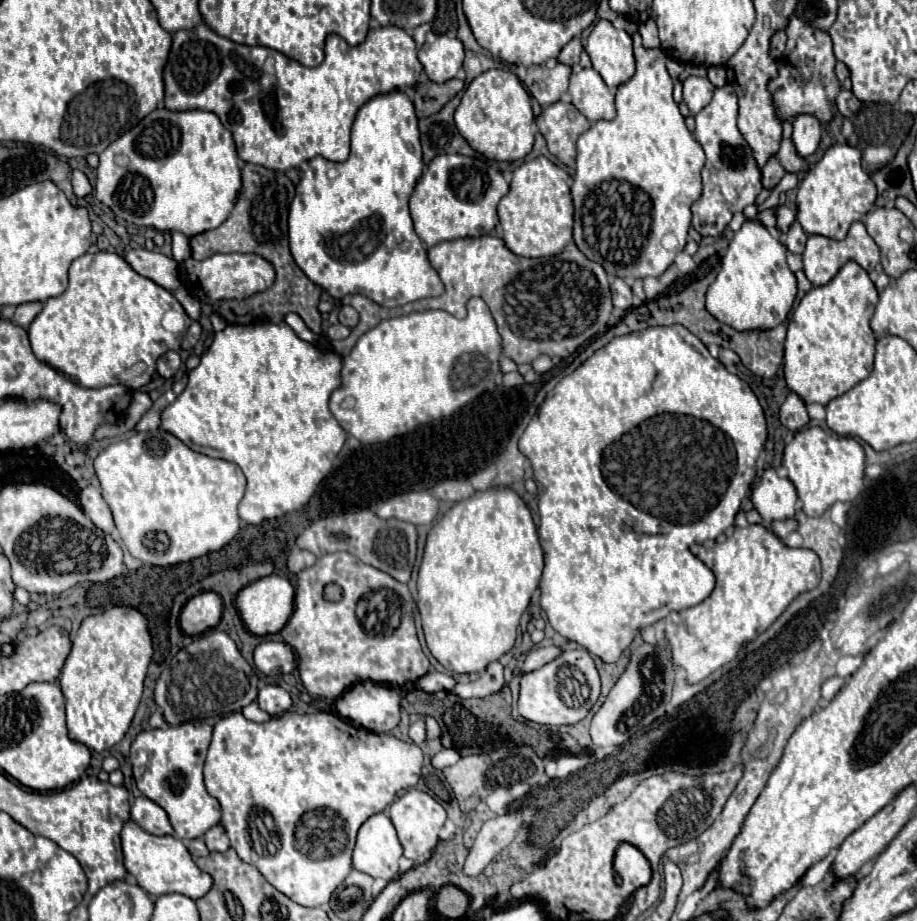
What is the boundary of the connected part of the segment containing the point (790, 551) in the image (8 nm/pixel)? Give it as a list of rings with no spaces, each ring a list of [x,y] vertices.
[[[761,524],[735,528],[721,544],[693,544],[691,552],[713,570],[717,584],[711,596],[701,604],[671,612],[665,618],[671,660],[677,668],[685,670],[687,684],[699,684],[737,658],[747,640],[755,640],[763,634],[797,598],[797,594],[813,590],[821,580],[819,558],[813,550],[787,548]]]

